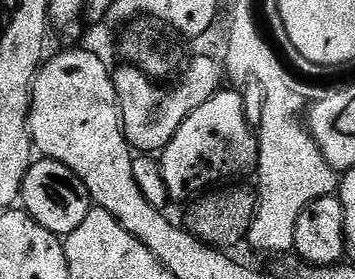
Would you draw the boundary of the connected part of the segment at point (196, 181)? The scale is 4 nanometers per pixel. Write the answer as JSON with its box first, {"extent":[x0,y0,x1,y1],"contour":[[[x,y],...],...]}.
{"extent":[158,90,260,201],"contour":[[[221,90],[202,102],[202,106],[182,122],[158,163],[173,201],[187,201],[221,182],[231,181],[231,176],[244,176],[251,168],[253,171],[260,163],[260,142],[257,133],[246,122],[241,93]]]}

